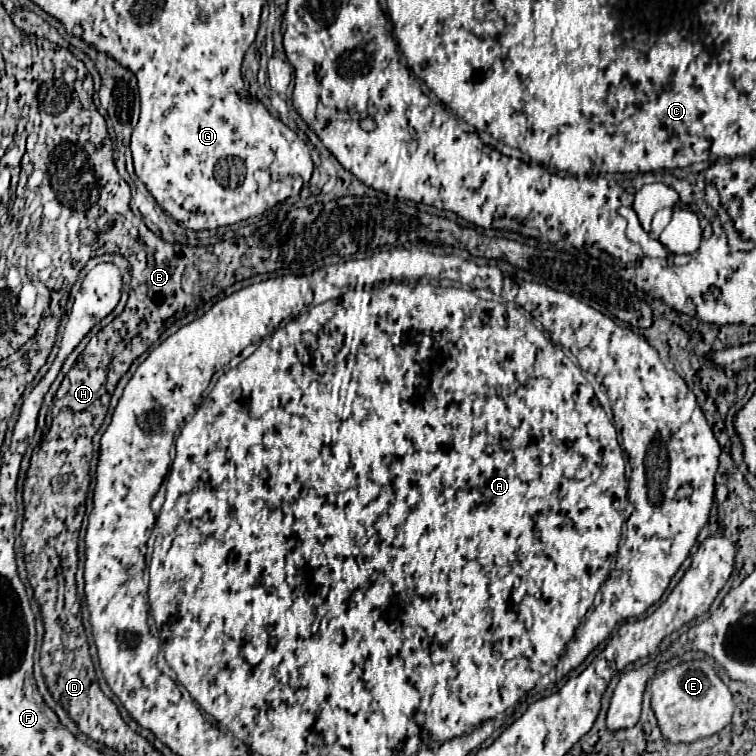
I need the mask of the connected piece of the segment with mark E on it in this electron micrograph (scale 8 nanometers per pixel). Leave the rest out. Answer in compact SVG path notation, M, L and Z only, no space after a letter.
M688 661L652 681L652 709L662 735L670 743L692 743L726 727L734 713L734 701L728 687L706 661Z

